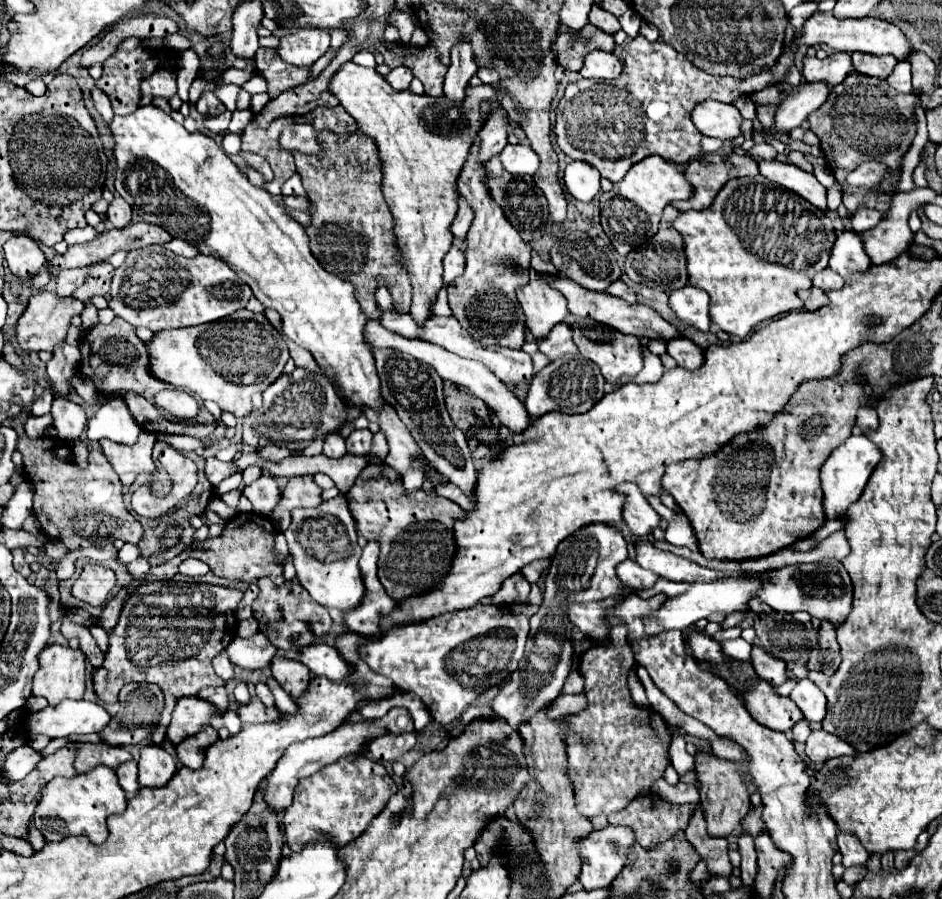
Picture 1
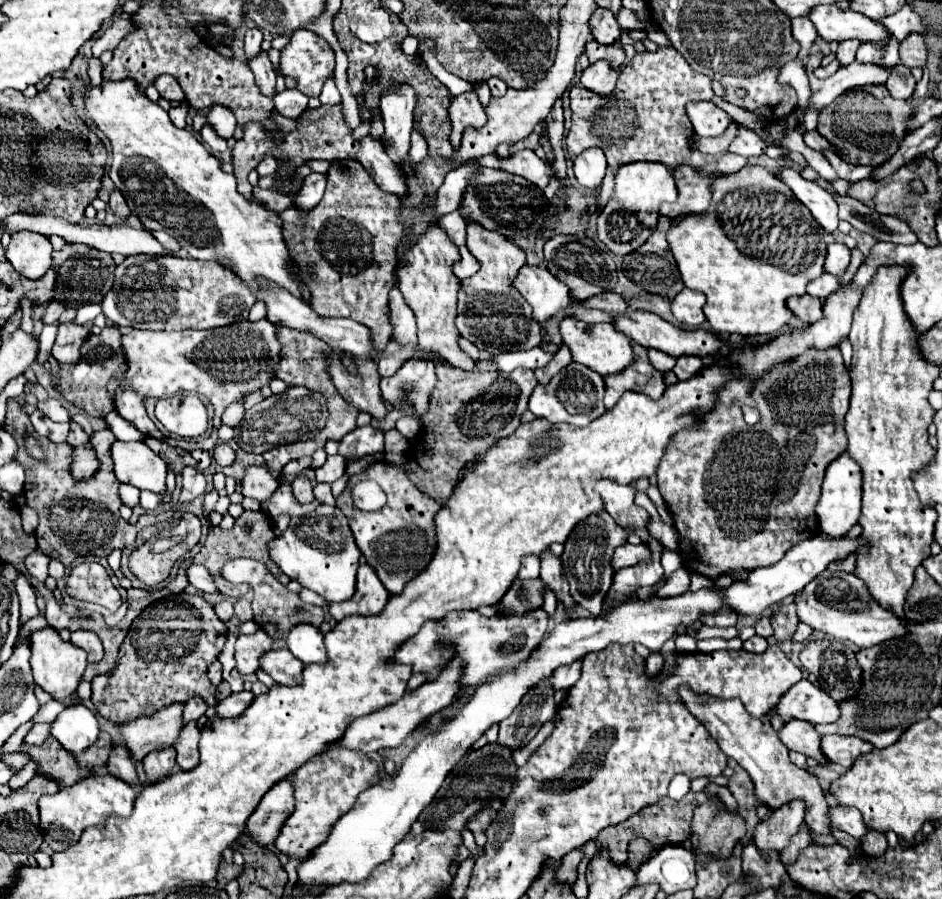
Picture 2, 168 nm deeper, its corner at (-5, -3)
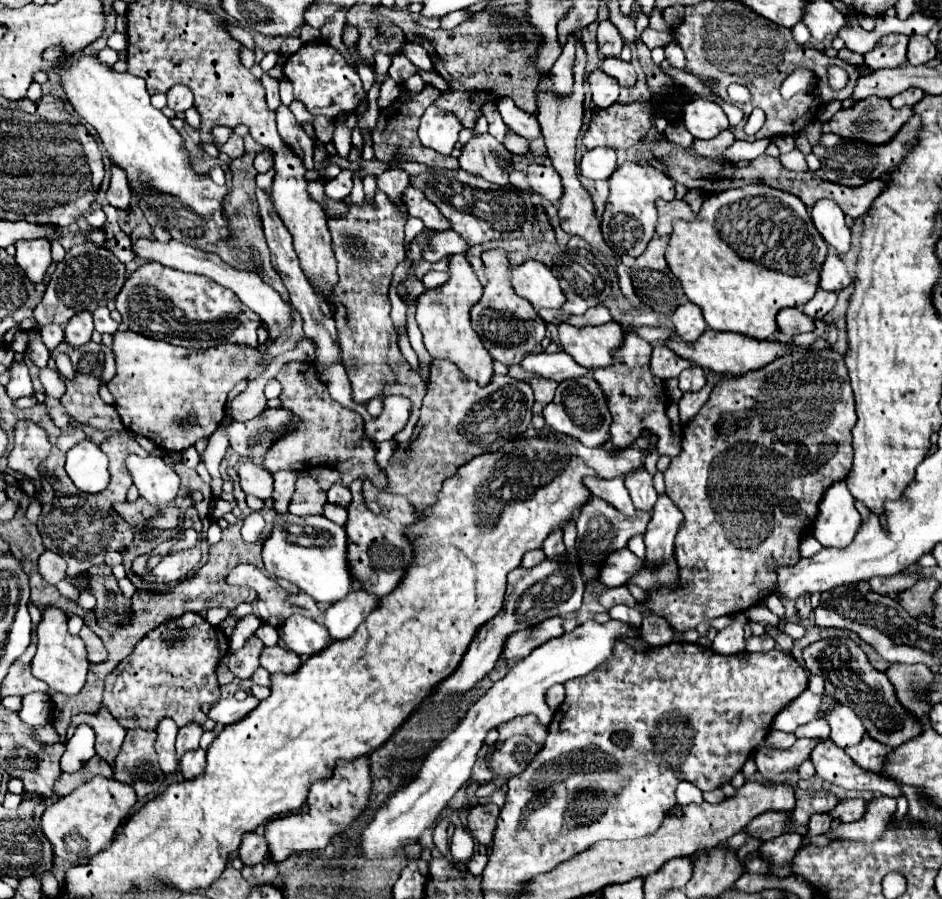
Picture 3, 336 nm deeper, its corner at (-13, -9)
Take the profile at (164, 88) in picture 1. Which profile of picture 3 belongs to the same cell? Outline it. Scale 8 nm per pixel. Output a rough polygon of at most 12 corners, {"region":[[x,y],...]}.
{"region":[[182,84],[170,88],[168,108],[186,112],[194,102],[192,92]]}

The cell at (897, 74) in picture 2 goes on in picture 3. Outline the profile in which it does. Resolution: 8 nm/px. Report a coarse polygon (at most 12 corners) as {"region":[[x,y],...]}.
{"region":[[920,88],[892,96],[894,108],[914,106],[924,98]]}

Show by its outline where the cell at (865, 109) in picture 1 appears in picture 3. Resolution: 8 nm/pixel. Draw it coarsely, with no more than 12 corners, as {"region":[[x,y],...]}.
{"region":[[864,98],[838,110],[830,130],[848,140],[888,142],[912,108]]}

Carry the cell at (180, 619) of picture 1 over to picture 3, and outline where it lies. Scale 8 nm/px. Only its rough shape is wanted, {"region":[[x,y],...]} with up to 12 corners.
{"region":[[188,612],[106,676],[126,730],[204,724],[228,638]]}

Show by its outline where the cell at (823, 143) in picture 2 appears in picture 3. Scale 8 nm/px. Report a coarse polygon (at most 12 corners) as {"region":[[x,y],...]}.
{"region":[[916,114],[890,144],[822,134],[814,154],[824,178],[860,186],[882,178],[916,138]]}

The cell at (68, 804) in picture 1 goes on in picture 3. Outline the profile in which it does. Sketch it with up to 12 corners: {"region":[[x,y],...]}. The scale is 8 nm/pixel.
{"region":[[96,776],[42,814],[54,854],[76,866],[130,816],[130,784]]}

